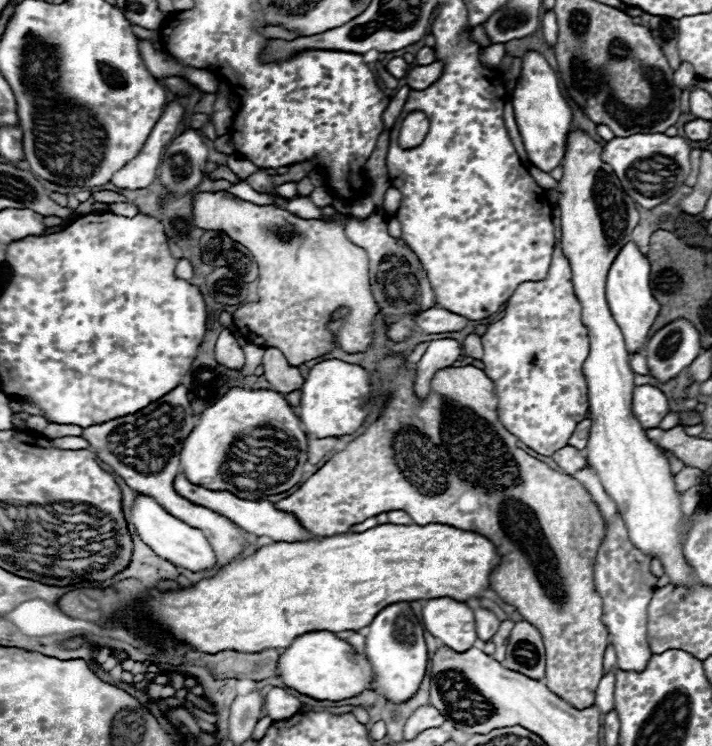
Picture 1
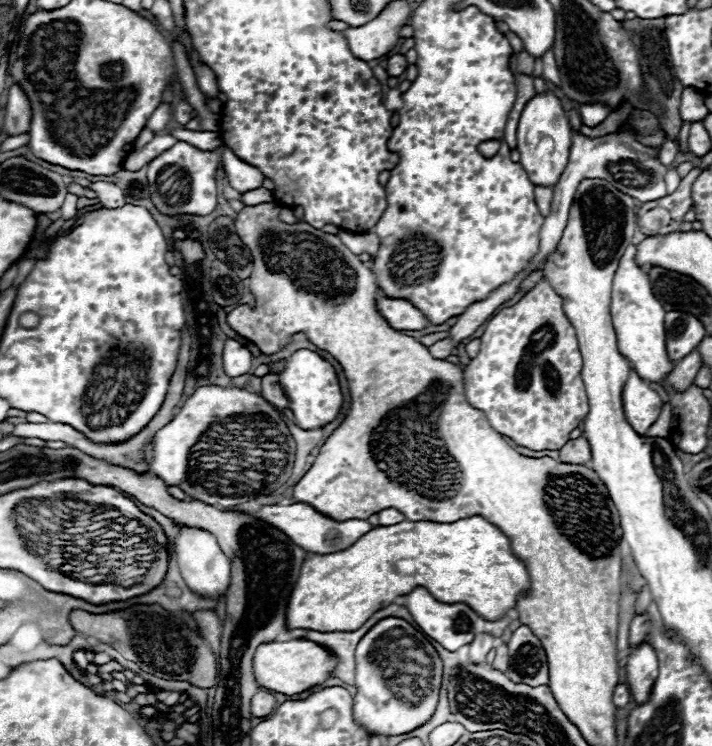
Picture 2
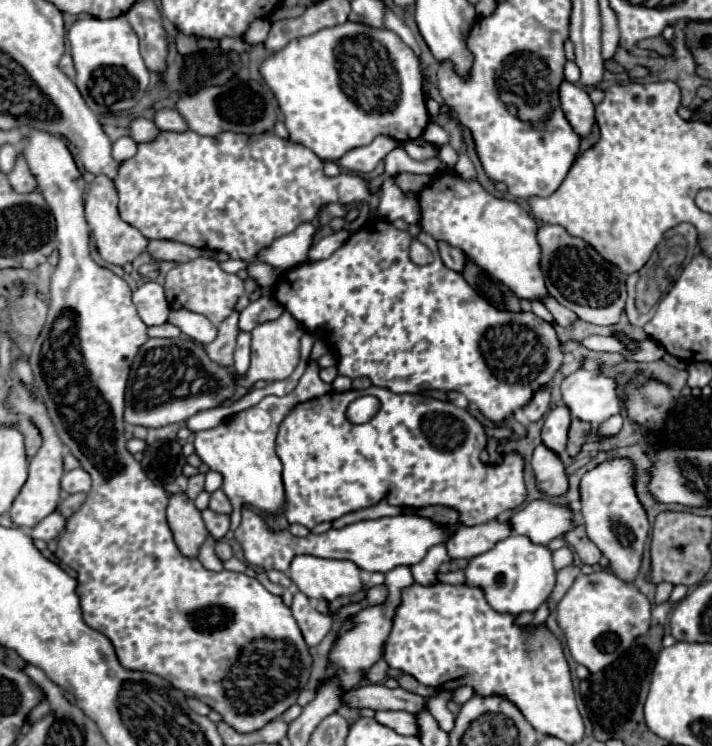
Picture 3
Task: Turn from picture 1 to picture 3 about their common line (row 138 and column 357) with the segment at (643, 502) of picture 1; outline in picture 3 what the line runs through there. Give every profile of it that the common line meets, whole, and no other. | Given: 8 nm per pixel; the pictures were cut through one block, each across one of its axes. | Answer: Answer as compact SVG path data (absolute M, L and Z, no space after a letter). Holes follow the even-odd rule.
M296 556L290 564L290 578L308 598L326 602L338 596L352 596L364 588L360 568L350 560Z

